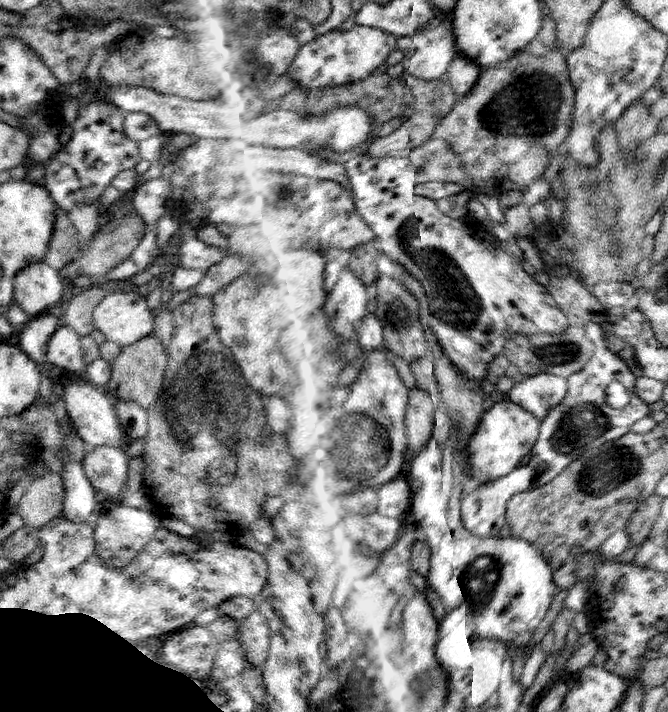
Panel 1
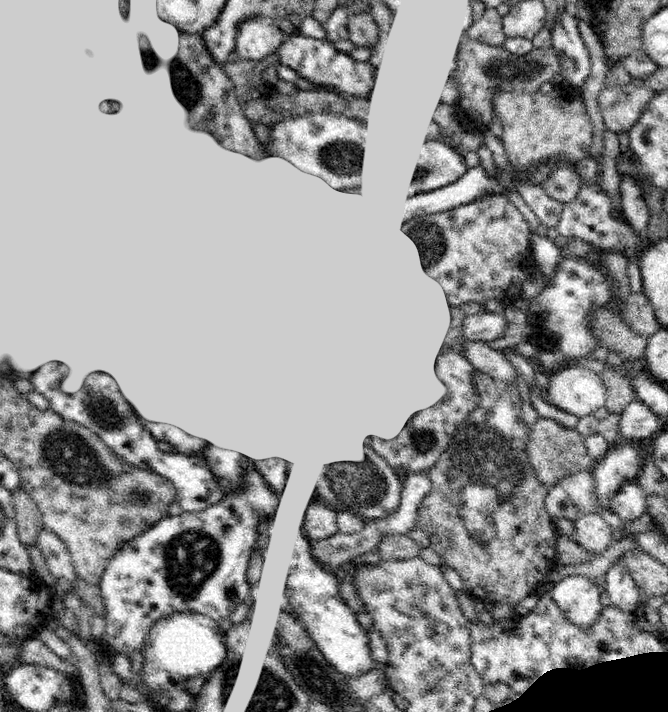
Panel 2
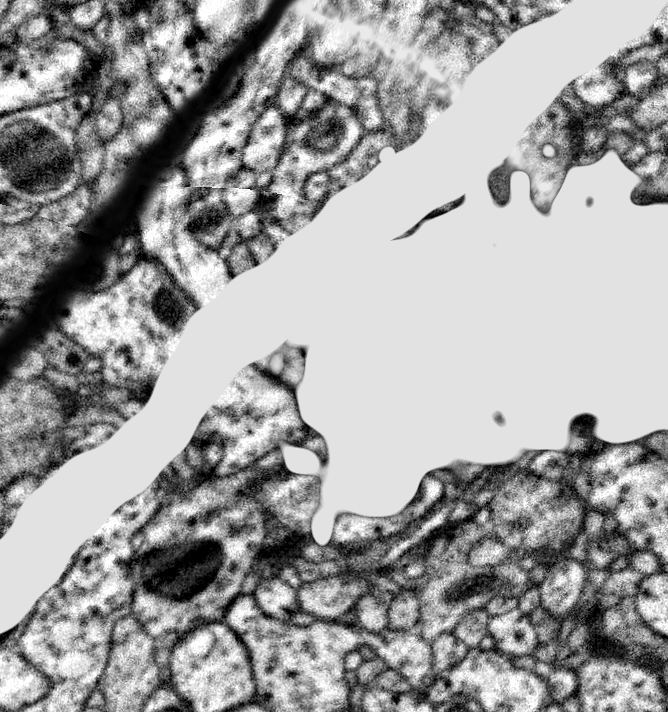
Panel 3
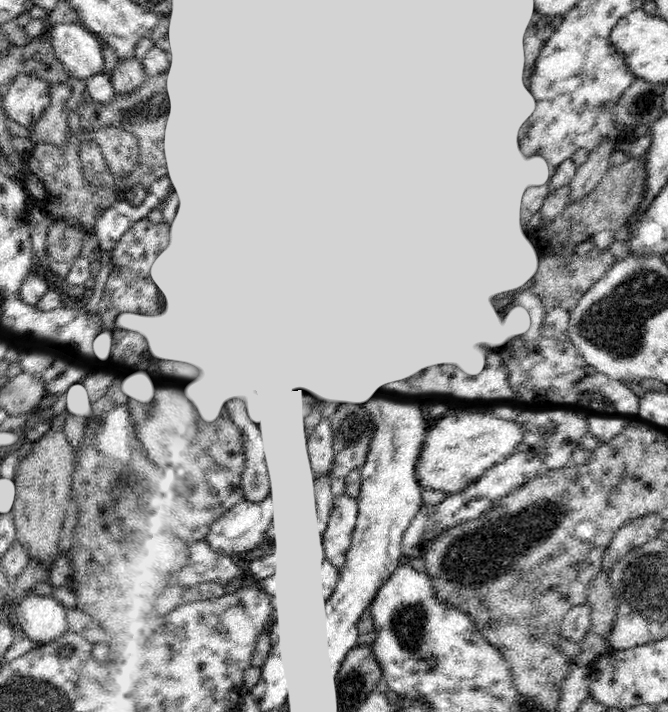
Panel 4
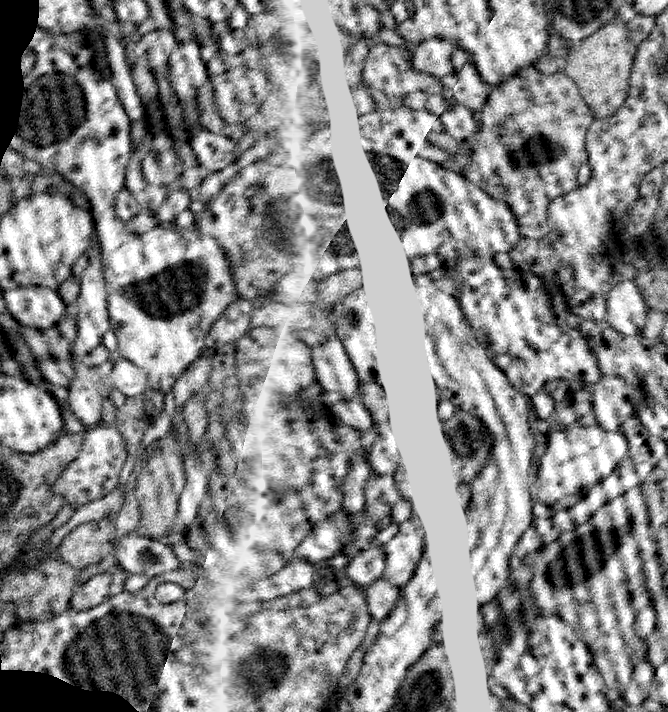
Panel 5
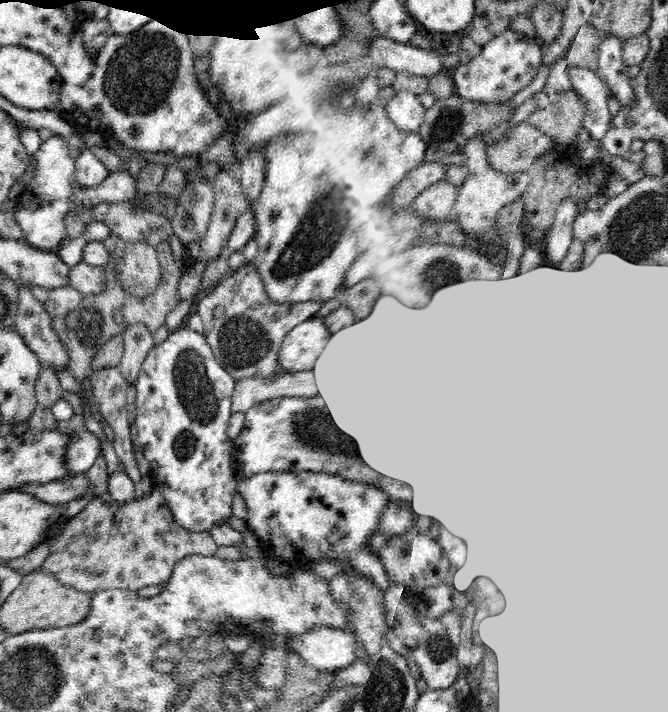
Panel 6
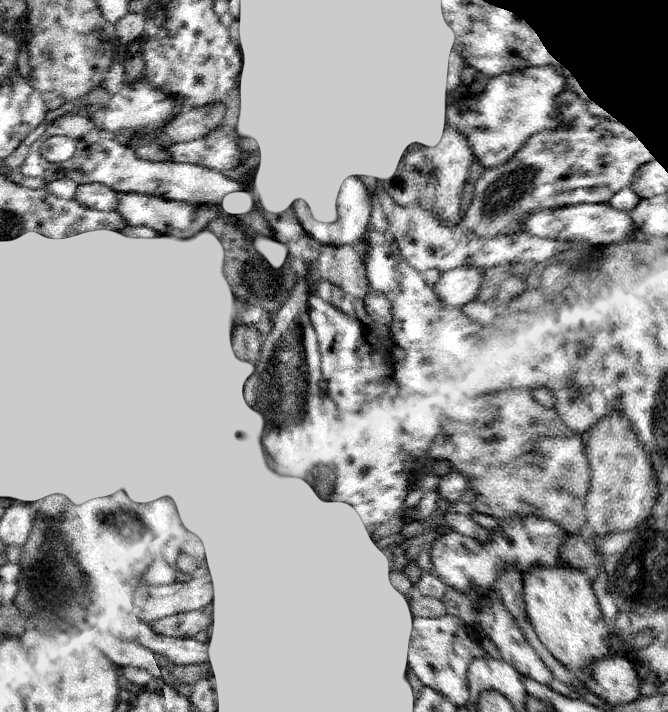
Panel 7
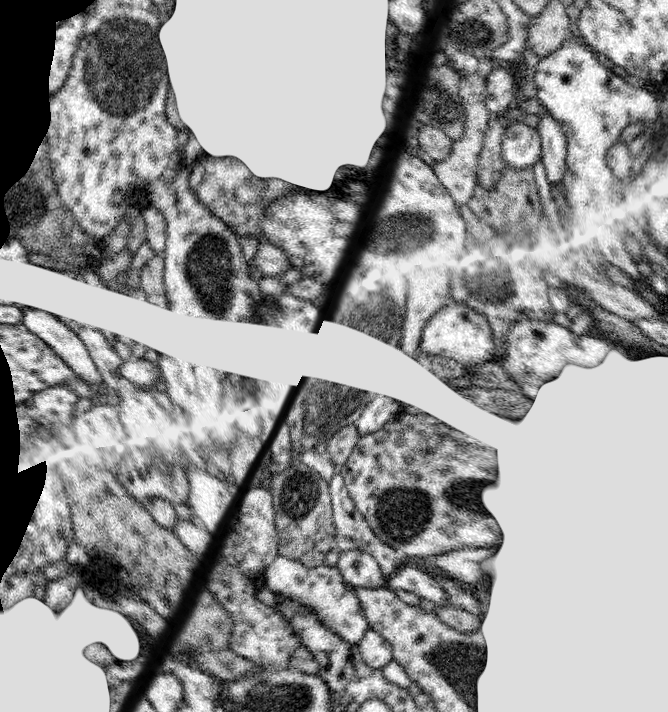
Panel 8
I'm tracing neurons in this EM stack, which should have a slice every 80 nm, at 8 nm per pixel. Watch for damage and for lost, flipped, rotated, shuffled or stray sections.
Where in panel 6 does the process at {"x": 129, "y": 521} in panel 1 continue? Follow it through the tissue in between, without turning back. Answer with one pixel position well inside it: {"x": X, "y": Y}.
{"x": 592, "y": 86}

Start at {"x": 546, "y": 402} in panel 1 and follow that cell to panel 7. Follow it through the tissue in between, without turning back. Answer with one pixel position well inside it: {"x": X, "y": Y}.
{"x": 660, "y": 350}

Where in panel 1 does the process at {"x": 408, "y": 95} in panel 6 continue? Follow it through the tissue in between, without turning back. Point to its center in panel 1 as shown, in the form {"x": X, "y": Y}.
{"x": 121, "y": 318}

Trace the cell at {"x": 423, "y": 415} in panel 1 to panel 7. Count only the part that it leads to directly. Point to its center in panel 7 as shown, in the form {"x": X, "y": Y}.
{"x": 179, "y": 221}

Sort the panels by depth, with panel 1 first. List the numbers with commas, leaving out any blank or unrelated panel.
1, 2, 3, 4, 5, 6, 7, 8

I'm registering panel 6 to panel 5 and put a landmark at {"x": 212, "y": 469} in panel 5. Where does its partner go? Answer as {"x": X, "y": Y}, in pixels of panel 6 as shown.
{"x": 494, "y": 206}

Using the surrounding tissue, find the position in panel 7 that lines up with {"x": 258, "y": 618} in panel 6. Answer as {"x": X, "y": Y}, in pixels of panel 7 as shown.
{"x": 464, "y": 343}

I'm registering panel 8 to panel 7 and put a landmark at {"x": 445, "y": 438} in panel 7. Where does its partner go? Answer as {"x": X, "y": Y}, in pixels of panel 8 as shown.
{"x": 288, "y": 193}

